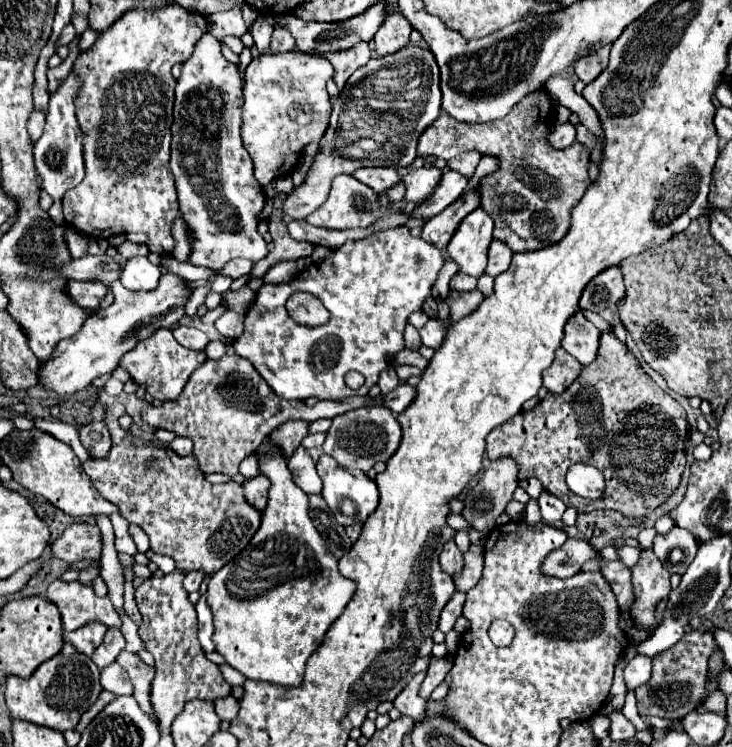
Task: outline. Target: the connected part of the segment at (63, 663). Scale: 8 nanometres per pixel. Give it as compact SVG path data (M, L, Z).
M65 641L63 649L49 661L41 663L31 677L21 679L9 675L5 699L13 719L33 721L37 725L45 725L57 731L67 731L77 725L79 717L85 713L87 707L97 701L99 693L101 685L97 665L91 661L91 657L79 653L69 641Z

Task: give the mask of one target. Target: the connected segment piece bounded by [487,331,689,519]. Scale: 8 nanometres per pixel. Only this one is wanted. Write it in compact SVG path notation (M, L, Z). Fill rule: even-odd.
M609 331L601 335L601 347L597 359L583 367L581 375L565 389L561 395L547 393L533 409L521 411L511 421L499 425L487 435L487 455L491 461L499 457L513 457L519 465L519 479L537 477L545 491L559 497L567 507L575 507L581 513L591 513L597 509L615 509L623 517L643 519L649 511L661 507L667 497L677 489L681 475L685 471L685 441L689 425L685 419L685 409L663 389L659 389L653 379L641 369L635 355ZM573 463L591 463L603 471L607 489L601 499L587 501L575 497L567 483L565 473Z

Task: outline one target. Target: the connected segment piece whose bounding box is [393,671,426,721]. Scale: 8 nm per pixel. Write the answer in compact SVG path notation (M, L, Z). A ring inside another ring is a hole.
M426 671L416 674L409 681L407 689L403 689L403 693L399 693L399 697L395 697L395 701L393 701L395 709L413 717L415 721L419 721L419 717L423 717L423 711L425 711L425 699L419 697L419 688L425 676Z

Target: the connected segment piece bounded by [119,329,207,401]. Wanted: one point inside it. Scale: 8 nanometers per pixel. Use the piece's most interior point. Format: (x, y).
(162, 363)

